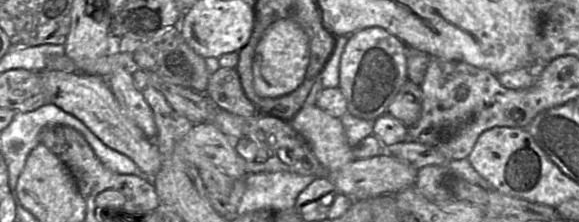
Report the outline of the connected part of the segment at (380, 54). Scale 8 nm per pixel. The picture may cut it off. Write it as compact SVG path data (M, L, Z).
M370 27L351 35L340 60L339 89L347 101L348 113L375 121L385 114L395 96L408 80L406 45L379 27Z

